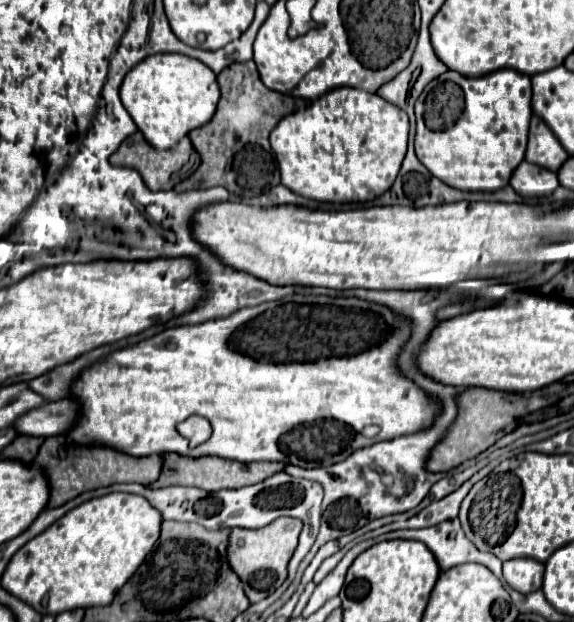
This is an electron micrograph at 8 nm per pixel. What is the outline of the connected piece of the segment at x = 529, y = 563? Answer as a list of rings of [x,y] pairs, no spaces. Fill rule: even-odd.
[[[512,558],[504,562],[504,580],[512,590],[520,594],[540,590],[542,576],[544,576],[544,564],[532,558]]]

